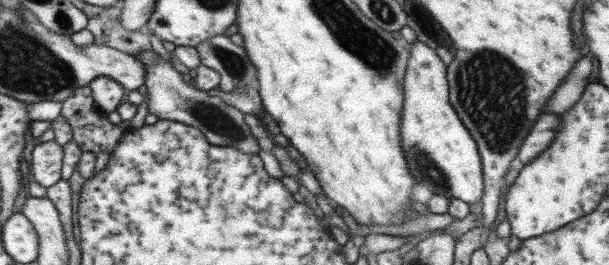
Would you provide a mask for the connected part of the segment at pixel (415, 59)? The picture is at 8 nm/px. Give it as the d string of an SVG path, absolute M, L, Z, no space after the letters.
M425 43L411 44L410 51L401 114L401 145L409 172L417 183L429 185L434 194L473 205L483 197L481 156L476 141L451 106L447 67Z

